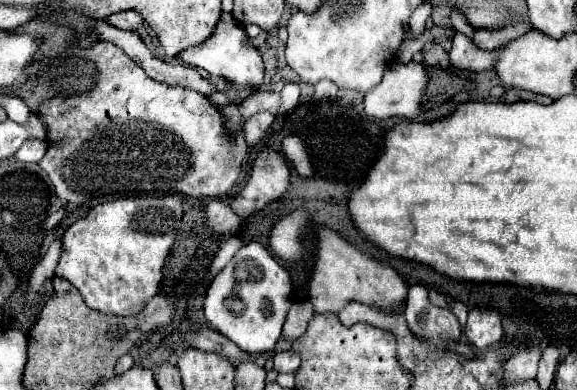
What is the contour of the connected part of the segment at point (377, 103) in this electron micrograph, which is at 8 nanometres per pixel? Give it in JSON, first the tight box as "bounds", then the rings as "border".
{"bounds":[365,63,427,119],"border":[[[407,63],[407,65],[389,65],[385,69],[383,81],[365,95],[365,113],[377,119],[389,119],[389,117],[413,117],[417,119],[423,109],[425,101],[425,87],[427,87],[427,73],[421,63]]]}

